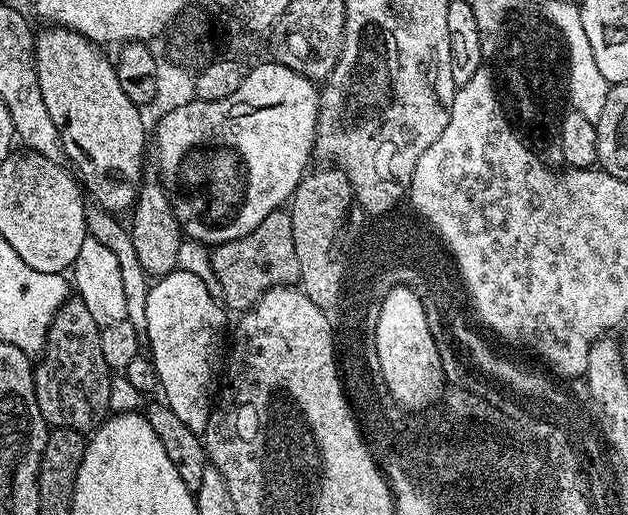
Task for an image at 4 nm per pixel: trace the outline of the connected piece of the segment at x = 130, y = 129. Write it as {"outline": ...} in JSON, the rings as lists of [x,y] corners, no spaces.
{"outline":[[[53,25],[45,28],[43,35],[37,36],[34,44],[35,69],[39,77],[40,91],[43,94],[45,108],[48,109],[52,122],[59,130],[60,142],[63,145],[64,153],[70,163],[74,162],[73,170],[80,176],[81,186],[84,188],[85,194],[89,196],[95,204],[98,204],[103,210],[113,213],[121,213],[120,211],[129,212],[133,208],[135,199],[138,198],[138,192],[144,182],[144,174],[142,175],[142,154],[146,151],[146,139],[148,143],[148,131],[146,135],[146,127],[142,124],[143,112],[132,101],[128,101],[128,97],[124,94],[124,89],[120,89],[120,77],[116,70],[115,64],[105,55],[103,48],[91,41],[88,37],[84,37],[80,33],[70,31],[67,27],[55,27]]]}

